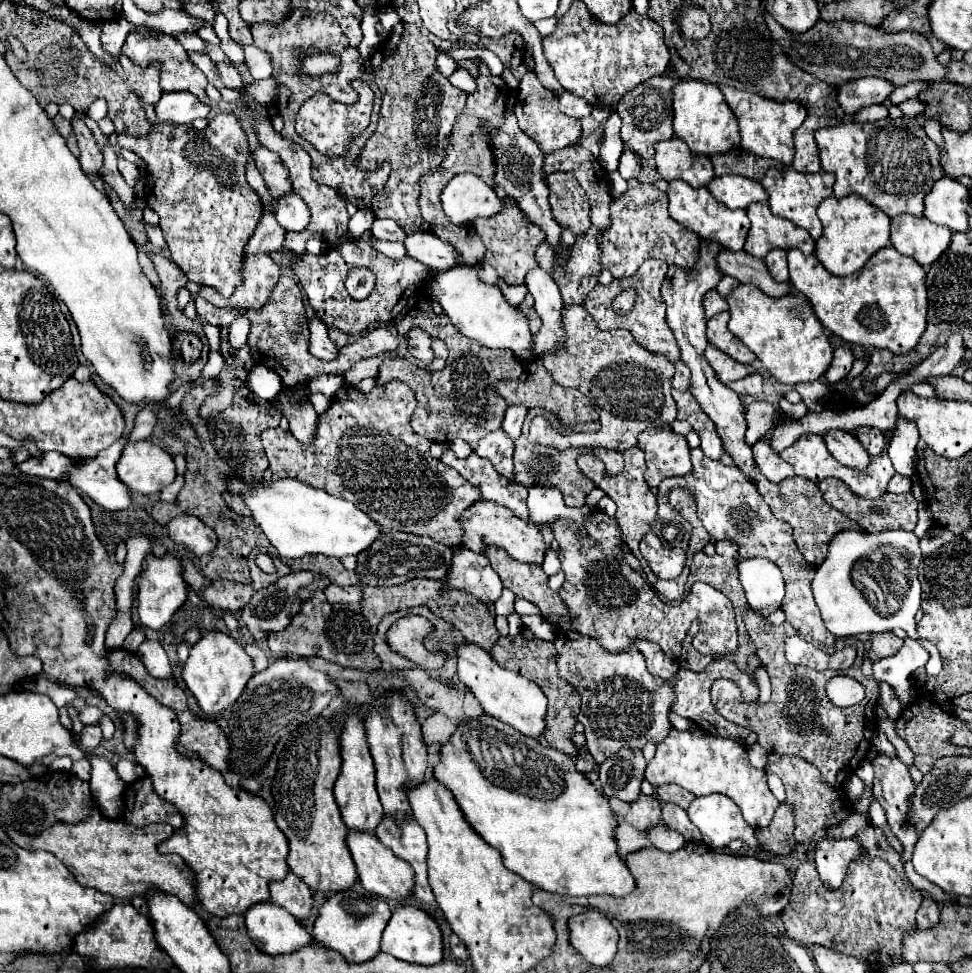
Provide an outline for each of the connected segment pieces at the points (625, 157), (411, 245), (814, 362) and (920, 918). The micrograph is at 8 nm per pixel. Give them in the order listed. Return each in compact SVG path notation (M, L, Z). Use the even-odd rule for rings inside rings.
M624 149L622 157L620 157L620 167L618 167L620 175L624 179L630 179L630 177L638 177L640 173L640 163L638 163L638 157L630 151L630 149Z
M430 231L410 233L404 241L408 257L424 263L432 271L448 271L460 263L460 253L448 241L442 241Z
M738 285L726 301L732 315L728 329L754 351L776 381L798 385L816 381L826 373L834 357L834 347L804 295L788 293L784 297L768 297L754 285Z
M924 899L918 913L916 913L916 925L920 929L930 929L938 923L938 915L940 915L940 907L936 905L936 901Z

